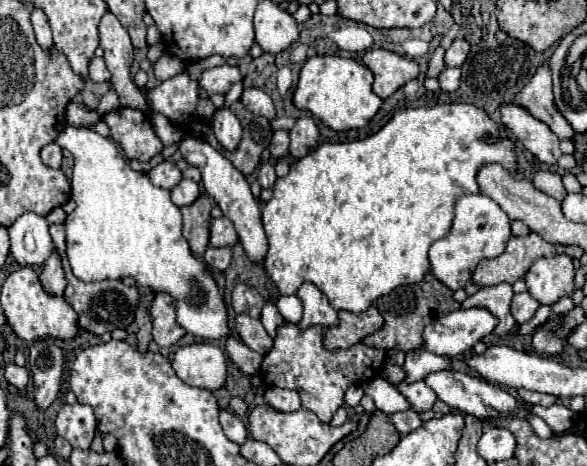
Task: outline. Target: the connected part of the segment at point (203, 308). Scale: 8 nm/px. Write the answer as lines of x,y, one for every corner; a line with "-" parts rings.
67,125
65,131
55,141
59,147
71,151
75,157
73,177
71,177
71,197
77,203
75,211
67,215
67,257
73,275
81,281
103,281
103,279
123,279
133,277
137,285
151,287
153,291
165,291
175,299
177,323
191,335
215,341
231,337
231,327
227,323
227,309
217,291
215,279
207,265
197,259
187,241
181,235
181,213
179,207
171,203
169,191
155,187
145,173
137,173
121,157
111,139
101,137
91,129
77,129

